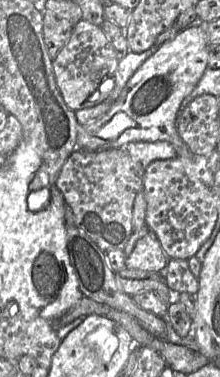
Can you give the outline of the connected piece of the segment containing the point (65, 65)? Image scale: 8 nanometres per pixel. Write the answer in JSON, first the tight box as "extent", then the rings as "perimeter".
{"extent":[52,19,119,112],"perimeter":[[[81,19],[73,26],[69,40],[52,60],[56,84],[66,105],[74,112],[108,100],[116,85],[119,59],[103,30]]]}

